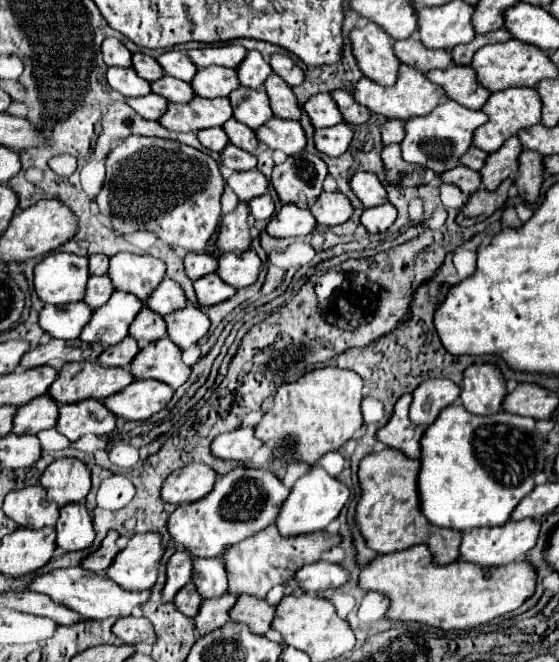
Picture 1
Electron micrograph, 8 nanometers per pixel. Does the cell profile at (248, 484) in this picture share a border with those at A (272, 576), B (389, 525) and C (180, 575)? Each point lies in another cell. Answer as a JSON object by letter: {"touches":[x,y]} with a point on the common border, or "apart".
{"A":{"touches":[245,538]},"B":"apart","C":{"touches":[187,551]}}

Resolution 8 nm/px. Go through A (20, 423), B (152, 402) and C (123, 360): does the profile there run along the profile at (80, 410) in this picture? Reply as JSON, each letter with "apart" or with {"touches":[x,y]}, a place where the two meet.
{"A":{"touches":[58,416]},"B":{"touches":[110,410]},"C":"apart"}

